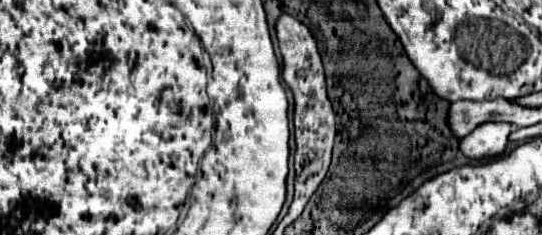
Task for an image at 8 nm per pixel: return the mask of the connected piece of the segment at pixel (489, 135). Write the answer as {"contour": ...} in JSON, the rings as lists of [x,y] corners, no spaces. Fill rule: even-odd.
{"contour":[[[487,122],[487,124],[475,128],[475,132],[471,132],[469,136],[465,136],[461,140],[459,148],[471,160],[499,156],[505,152],[505,148],[509,144],[509,134],[513,130],[515,130],[515,126],[511,126],[507,122]]]}

